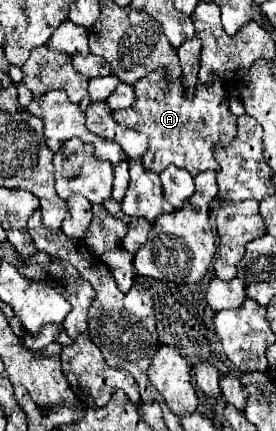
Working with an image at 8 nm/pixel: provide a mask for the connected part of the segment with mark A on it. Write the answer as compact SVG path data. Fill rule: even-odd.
M165 69L149 73L135 83L137 101L129 109L113 111L113 119L125 127L143 131L149 137L149 149L143 155L143 165L149 171L161 173L169 163L187 169L193 177L207 169L219 171L213 157L213 145L221 141L225 147L237 131L237 117L229 111L229 93L219 77L199 83L193 97L187 99L181 81L167 81Z

